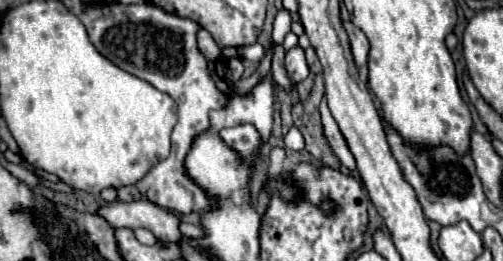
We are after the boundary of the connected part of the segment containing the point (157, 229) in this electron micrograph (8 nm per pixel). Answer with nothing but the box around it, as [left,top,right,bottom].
[97,200,183,242]

